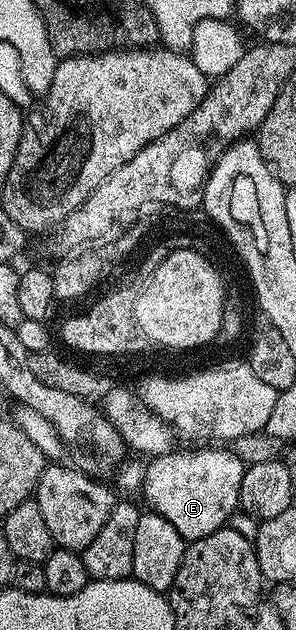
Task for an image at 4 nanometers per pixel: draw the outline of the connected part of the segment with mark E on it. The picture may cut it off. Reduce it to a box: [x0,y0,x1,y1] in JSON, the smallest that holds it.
[142,445,245,541]

